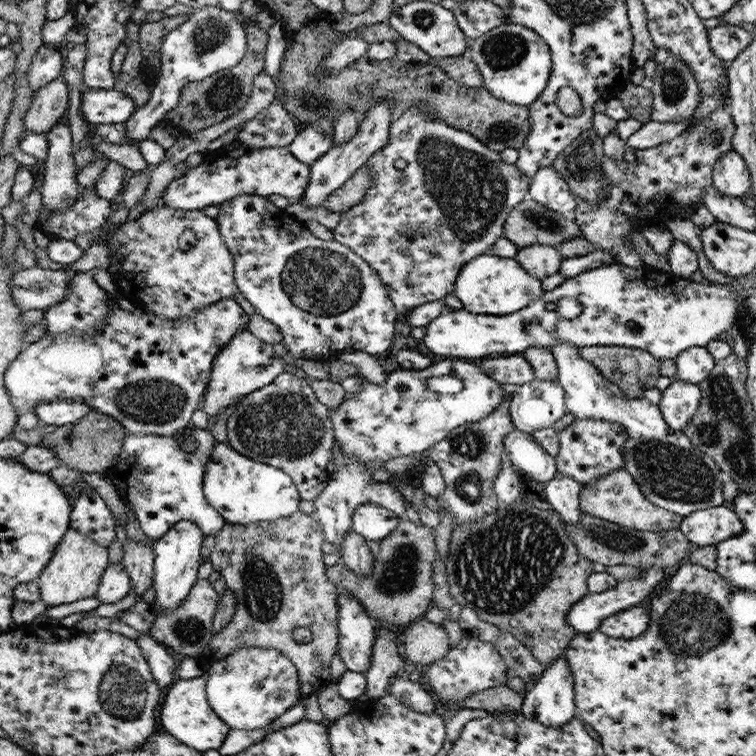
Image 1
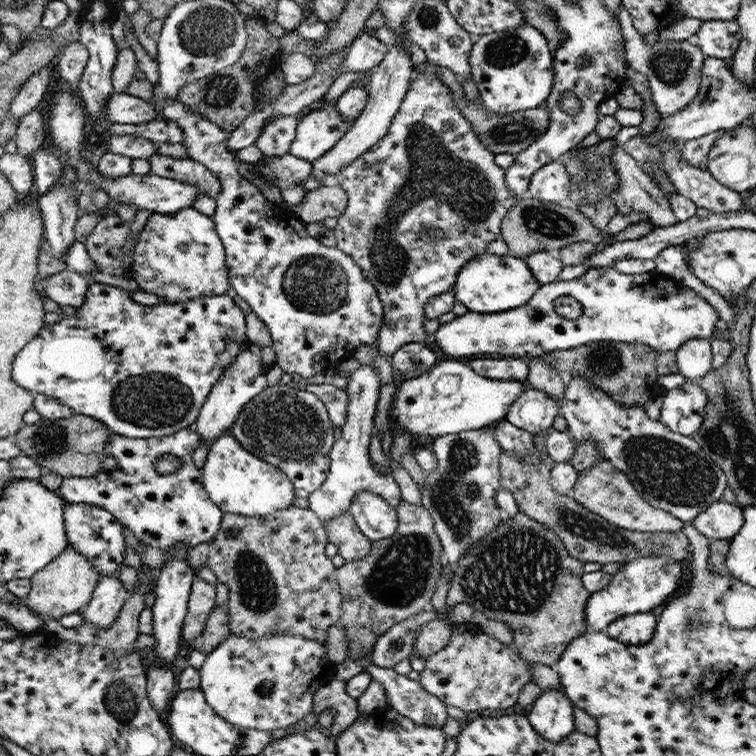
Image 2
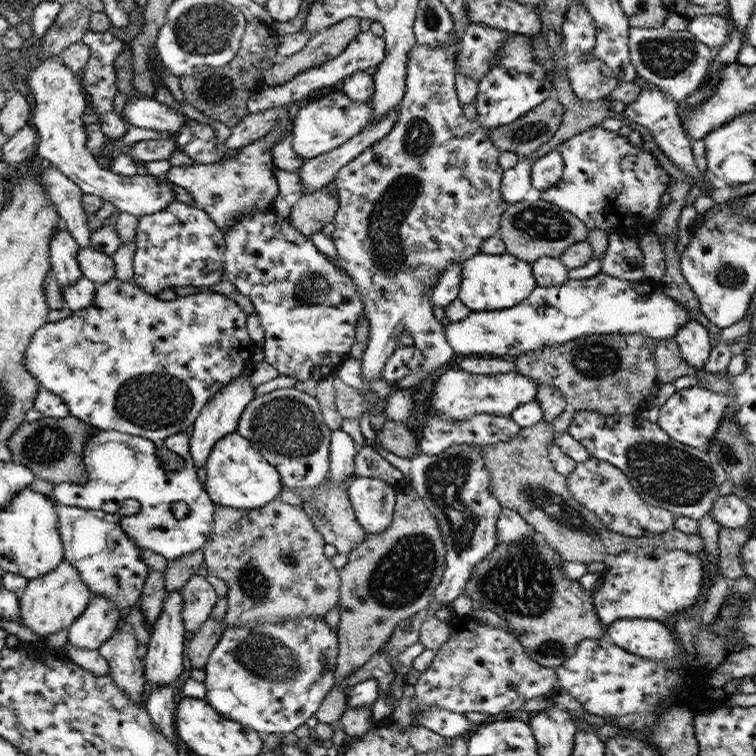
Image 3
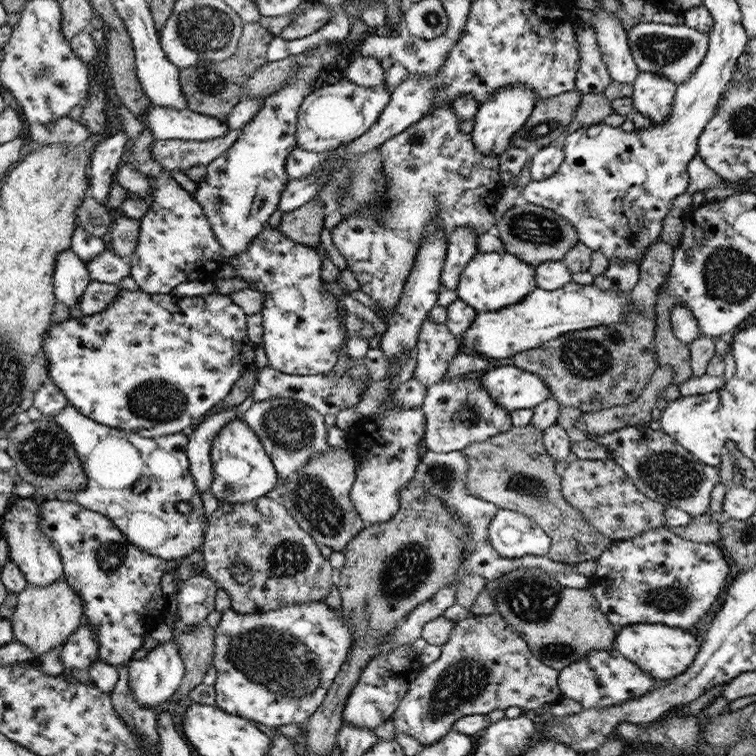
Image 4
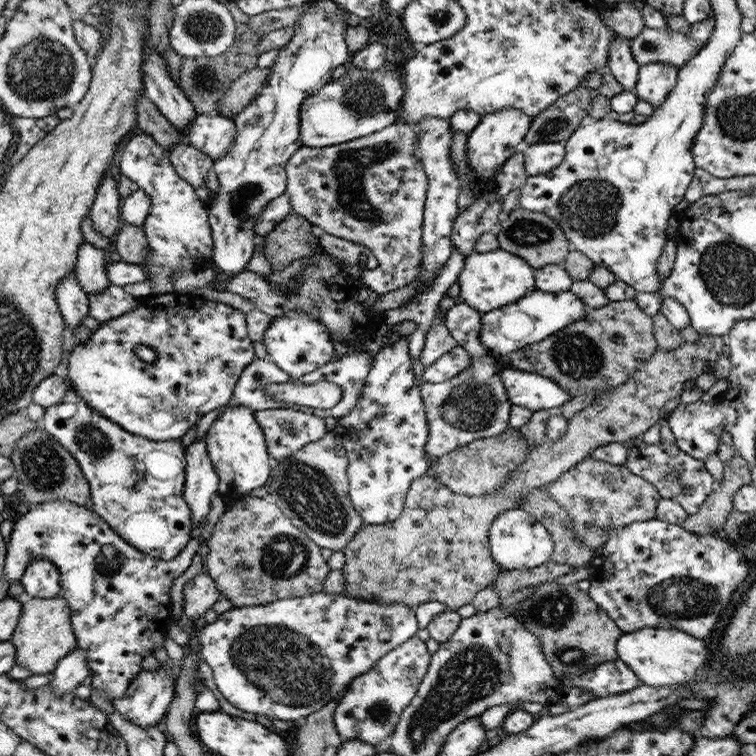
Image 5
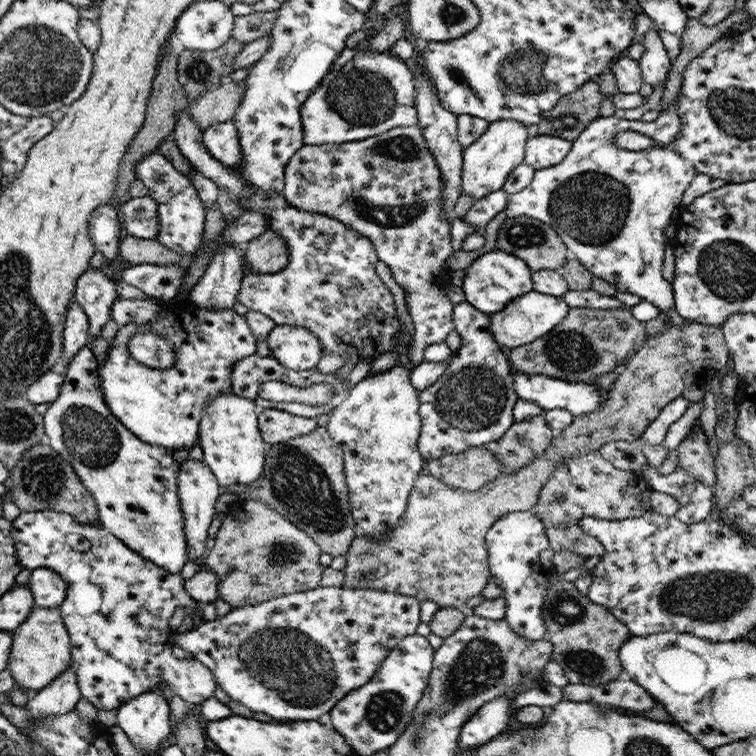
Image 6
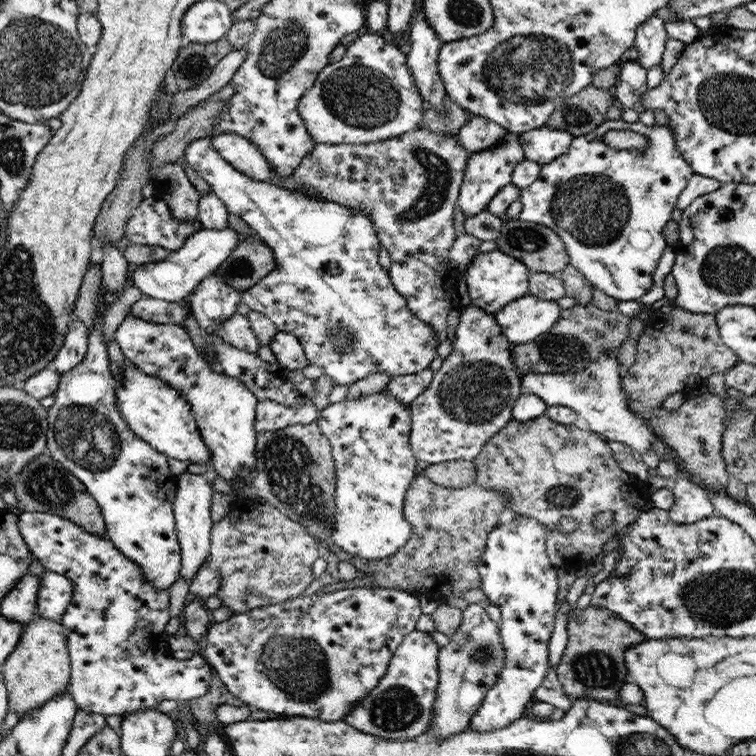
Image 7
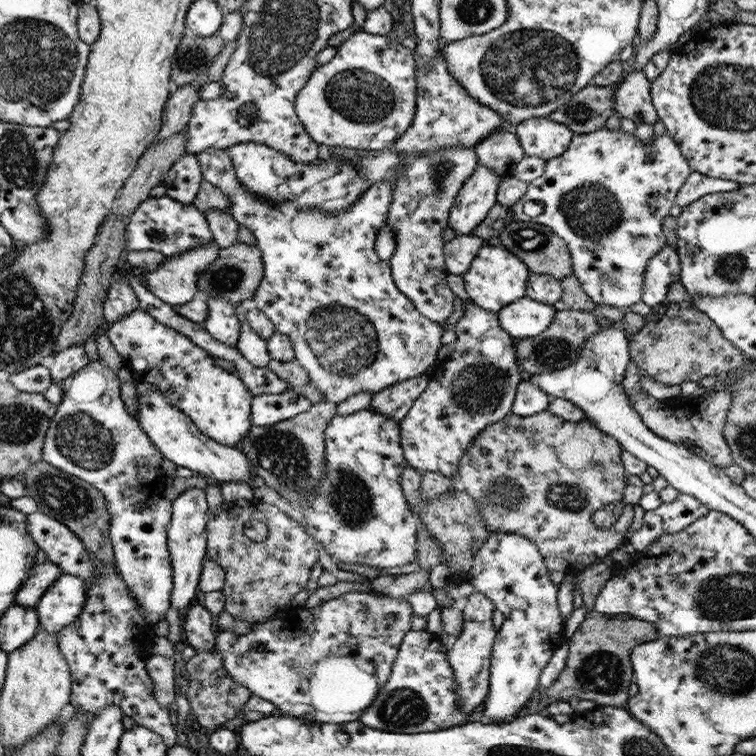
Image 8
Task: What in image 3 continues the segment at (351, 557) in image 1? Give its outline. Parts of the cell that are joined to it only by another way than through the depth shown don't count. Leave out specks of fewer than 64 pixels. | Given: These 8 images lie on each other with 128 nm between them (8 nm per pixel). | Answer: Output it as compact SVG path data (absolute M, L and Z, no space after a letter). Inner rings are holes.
M331 474L318 486L309 490L296 490L297 494L303 498L302 510L313 519L316 530L322 534L326 544L332 544L340 554L348 555L367 537L367 532L355 517L353 506L348 496L348 487L352 484L352 478L347 478L343 482L331 482Z

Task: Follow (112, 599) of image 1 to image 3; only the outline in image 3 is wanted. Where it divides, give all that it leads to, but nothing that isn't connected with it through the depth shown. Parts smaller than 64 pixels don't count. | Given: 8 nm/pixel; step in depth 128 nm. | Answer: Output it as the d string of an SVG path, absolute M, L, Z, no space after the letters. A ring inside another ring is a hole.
M93 595L89 608L68 628L68 643L76 648L98 650L113 637L120 621L116 603L104 595Z

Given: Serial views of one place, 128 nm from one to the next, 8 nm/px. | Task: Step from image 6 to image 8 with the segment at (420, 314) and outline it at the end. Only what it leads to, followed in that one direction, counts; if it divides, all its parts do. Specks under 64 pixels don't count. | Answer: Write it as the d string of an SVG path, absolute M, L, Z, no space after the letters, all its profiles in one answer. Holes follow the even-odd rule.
M454 146L454 148L442 148L442 150L436 150L436 152L428 152L424 156L410 154L410 156L402 158L402 156L398 156L396 152L392 152L388 148L387 152L382 150L374 158L372 156L358 156L356 160L348 160L348 163L354 165L361 172L361 176L366 178L366 181L372 183L372 185L380 181L390 181L390 178L394 178L392 204L389 206L387 219L385 220L385 224L394 231L395 238L395 252L389 261L393 281L398 287L398 290L401 290L402 294L405 294L406 298L412 301L416 310L422 313L422 316L439 324L443 334L441 346L453 346L456 340L456 333L444 327L444 322L454 312L455 295L446 282L448 272L443 254L446 241L442 237L442 230L449 224L449 214L452 205L454 205L462 186L464 186L464 182L478 168L479 159L477 158L476 152L473 148Z

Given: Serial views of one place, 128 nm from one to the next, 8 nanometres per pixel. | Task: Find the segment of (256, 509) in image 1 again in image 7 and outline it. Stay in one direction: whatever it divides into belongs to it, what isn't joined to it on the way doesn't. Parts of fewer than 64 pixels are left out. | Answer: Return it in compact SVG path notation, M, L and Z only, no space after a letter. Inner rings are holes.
M131 312L125 316L113 338L118 342L124 356L132 361L138 368L147 375L157 376L159 379L170 383L170 386L179 390L190 403L190 407L195 414L197 426L200 428L202 438L212 450L211 472L215 476L220 476L224 480L243 481L248 483L250 474L257 468L257 404L259 400L248 386L244 386L237 378L232 378L221 369L214 371L211 365L196 351L190 335L180 324L166 324L156 322L146 322L143 318L133 316Z

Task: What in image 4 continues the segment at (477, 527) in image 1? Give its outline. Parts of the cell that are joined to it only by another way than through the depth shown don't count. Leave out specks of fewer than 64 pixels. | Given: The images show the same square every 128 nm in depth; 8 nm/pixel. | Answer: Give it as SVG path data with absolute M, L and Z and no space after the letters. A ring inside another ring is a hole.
M521 567L507 572L501 578L485 579L485 588L490 591L496 603L496 612L500 613L502 619L526 641L530 652L533 652L533 655L546 666L560 672L566 666L582 660L587 652L612 650L618 630L610 625L606 615L600 611L599 604L590 589L564 587L554 577L550 577L547 573L539 574L536 570L538 571L538 567Z

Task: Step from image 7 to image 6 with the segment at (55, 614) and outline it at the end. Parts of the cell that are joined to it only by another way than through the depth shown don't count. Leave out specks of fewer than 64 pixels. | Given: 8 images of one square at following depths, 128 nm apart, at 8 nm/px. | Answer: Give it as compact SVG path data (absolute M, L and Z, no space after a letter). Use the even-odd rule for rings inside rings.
M48 567L32 569L27 586L32 590L38 608L60 608L68 596L68 583Z

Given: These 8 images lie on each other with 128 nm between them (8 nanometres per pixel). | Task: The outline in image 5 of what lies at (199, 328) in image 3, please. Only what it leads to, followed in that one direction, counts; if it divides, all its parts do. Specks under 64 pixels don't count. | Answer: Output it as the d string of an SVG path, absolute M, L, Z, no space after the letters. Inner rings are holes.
M172 292L164 294L153 294L138 300L138 304L128 312L117 316L109 321L102 321L101 325L92 331L92 335L85 343L76 345L68 356L68 378L73 389L77 391L77 395L82 399L86 399L86 403L94 408L98 414L109 418L112 422L120 423L127 431L132 434L147 438L153 441L167 441L180 439L198 422L205 414L211 410L216 410L229 404L233 399L234 389L237 381L241 378L243 370L247 368L256 359L256 344L249 337L248 321L245 314L232 306L222 302L208 300L194 294L186 294L181 292ZM139 344L153 347L157 351L157 359L154 362L146 362L135 353L135 348Z

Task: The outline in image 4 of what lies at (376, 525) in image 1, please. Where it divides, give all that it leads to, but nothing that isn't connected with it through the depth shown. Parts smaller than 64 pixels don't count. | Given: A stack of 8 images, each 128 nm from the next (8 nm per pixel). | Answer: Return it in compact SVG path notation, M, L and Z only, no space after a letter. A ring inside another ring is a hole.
M393 393L383 401L372 416L360 418L349 430L348 447L353 450L356 460L356 478L349 492L350 500L364 524L388 522L399 509L398 491L404 484L415 478L420 462L420 442L423 441L426 417L420 408L398 409L392 405ZM392 407L392 410L384 410Z

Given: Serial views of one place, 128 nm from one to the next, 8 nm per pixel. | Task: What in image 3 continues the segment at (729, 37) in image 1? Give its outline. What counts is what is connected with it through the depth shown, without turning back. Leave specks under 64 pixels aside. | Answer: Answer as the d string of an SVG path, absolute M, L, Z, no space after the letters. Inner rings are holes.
M701 14L689 22L688 30L713 53L729 42L729 22L723 16Z

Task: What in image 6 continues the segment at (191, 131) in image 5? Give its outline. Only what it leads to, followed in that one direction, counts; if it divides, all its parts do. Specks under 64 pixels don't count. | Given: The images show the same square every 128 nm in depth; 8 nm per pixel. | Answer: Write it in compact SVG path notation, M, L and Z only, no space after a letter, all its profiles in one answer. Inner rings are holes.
M216 123L203 130L202 135L204 146L215 160L228 168L242 166L241 142L234 123Z

